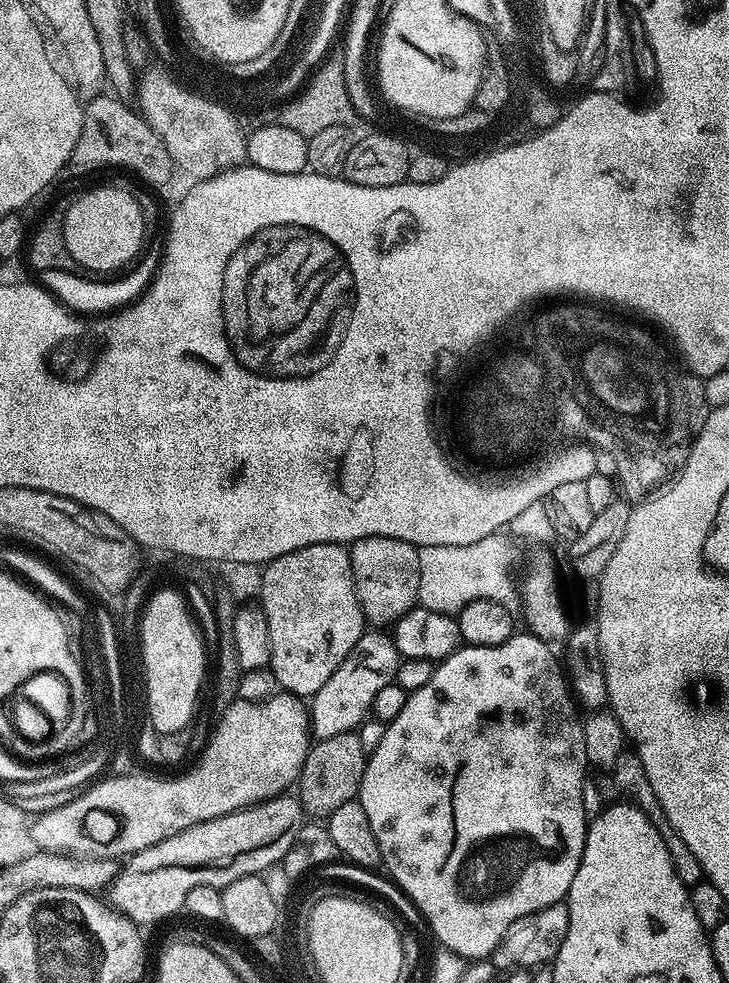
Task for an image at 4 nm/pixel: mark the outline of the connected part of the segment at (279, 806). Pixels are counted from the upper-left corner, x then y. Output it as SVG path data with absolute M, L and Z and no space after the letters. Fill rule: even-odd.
M281 794L273 796L271 800L264 800L261 804L253 804L251 808L239 808L236 812L190 826L127 857L110 885L110 903L116 911L124 913L137 926L156 924L159 920L174 915L176 911L179 913L186 902L186 894L194 886L214 886L222 890L238 878L264 874L271 864L279 865L305 820L306 813L301 808L299 799L292 794Z

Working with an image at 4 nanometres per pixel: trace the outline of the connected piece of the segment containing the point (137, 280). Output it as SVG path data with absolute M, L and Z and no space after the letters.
M155 238L147 243L143 254L139 257L135 266L118 277L108 279L87 275L75 277L74 274L69 274L64 270L46 270L39 273L38 280L69 311L73 311L79 315L97 316L127 307L135 299L139 299L145 289L151 284L162 261L163 241Z

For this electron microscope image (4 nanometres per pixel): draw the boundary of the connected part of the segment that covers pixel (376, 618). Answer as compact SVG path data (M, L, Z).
M371 536L353 540L348 548L352 563L352 577L356 587L356 597L365 621L372 626L392 626L401 620L410 609L417 607L418 594L418 549L410 542L398 538Z

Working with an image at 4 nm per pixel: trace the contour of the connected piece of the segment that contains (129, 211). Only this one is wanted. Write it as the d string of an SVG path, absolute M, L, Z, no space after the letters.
M92 188L62 212L62 219L66 250L70 250L74 262L92 274L116 274L127 269L146 244L142 213L129 189Z

